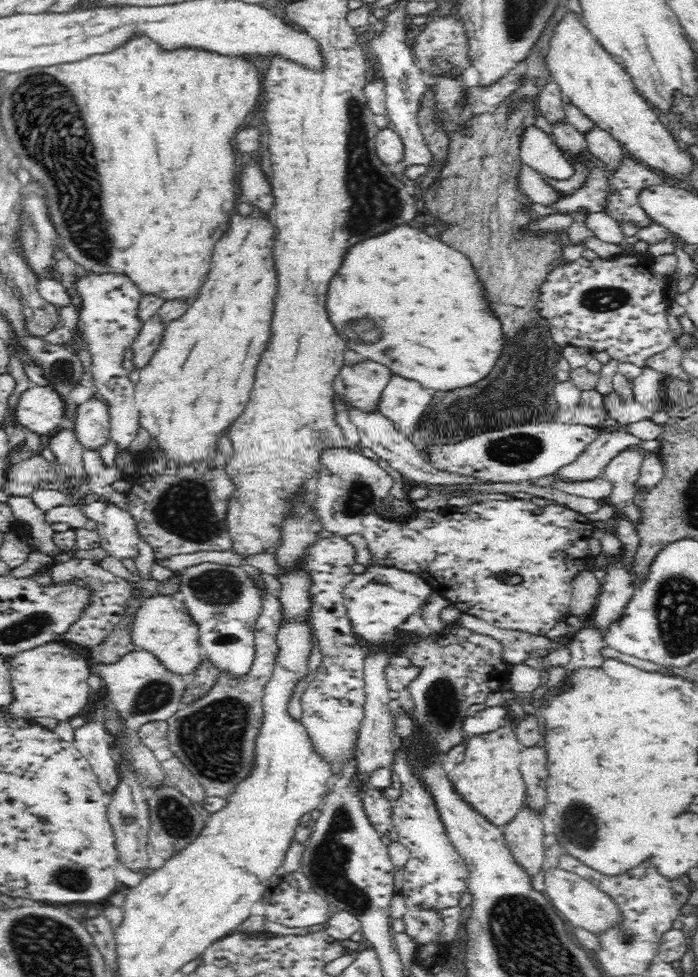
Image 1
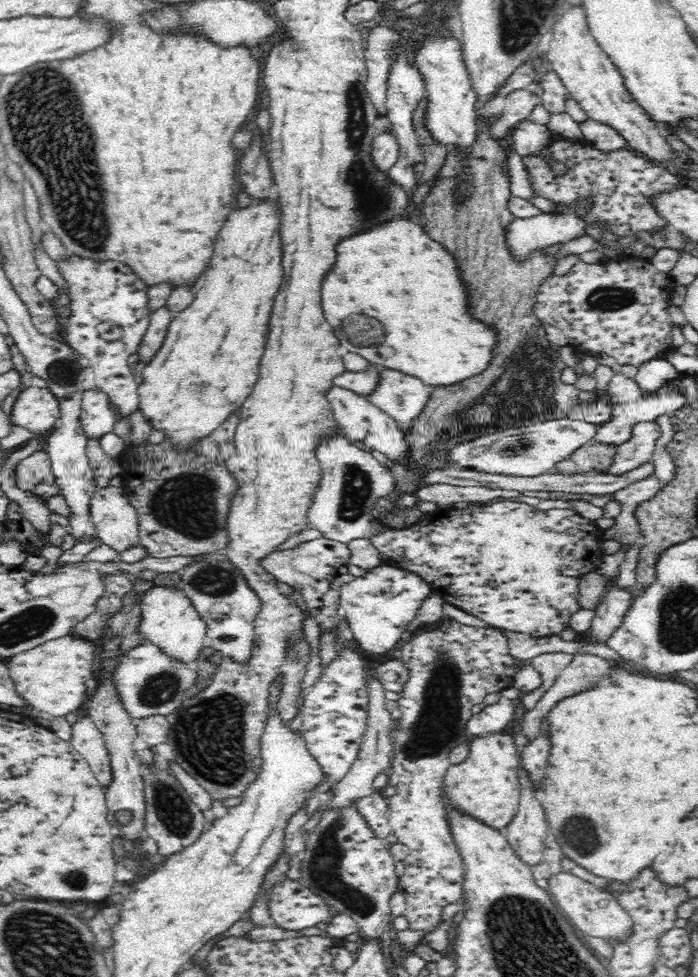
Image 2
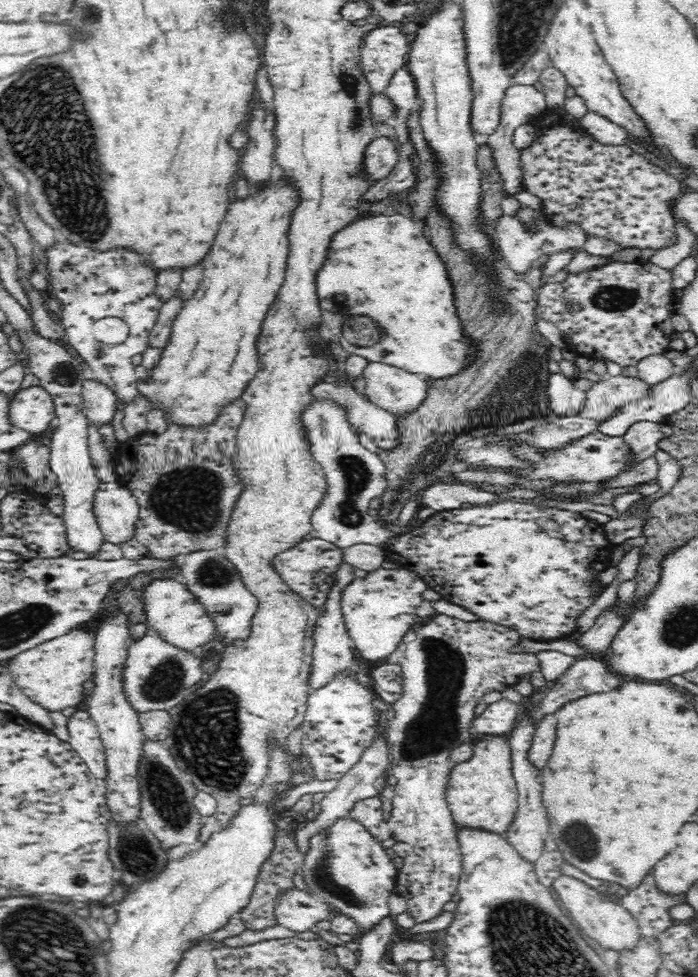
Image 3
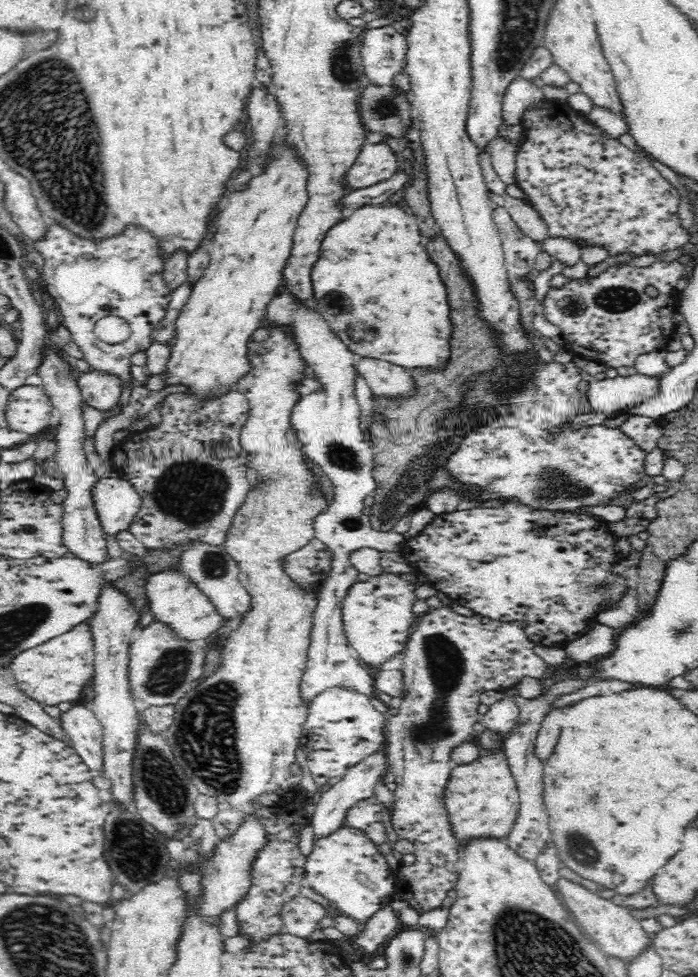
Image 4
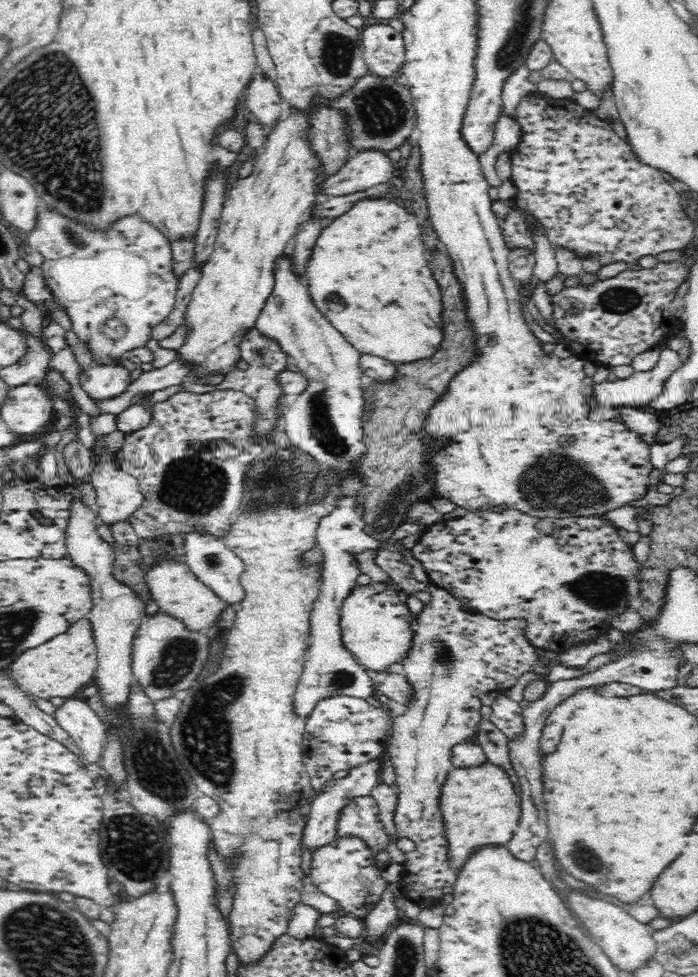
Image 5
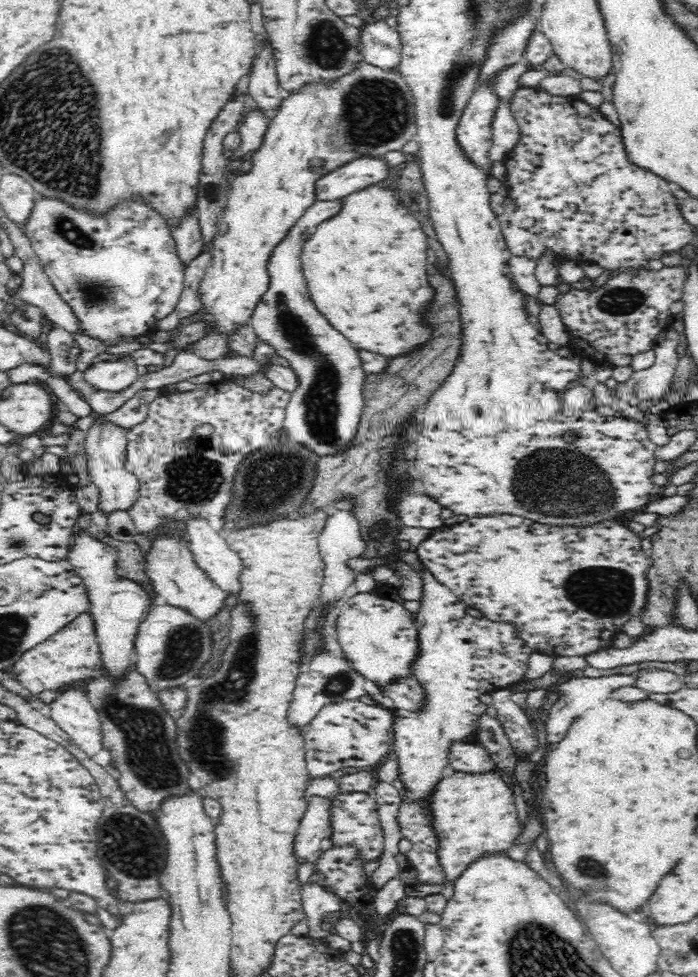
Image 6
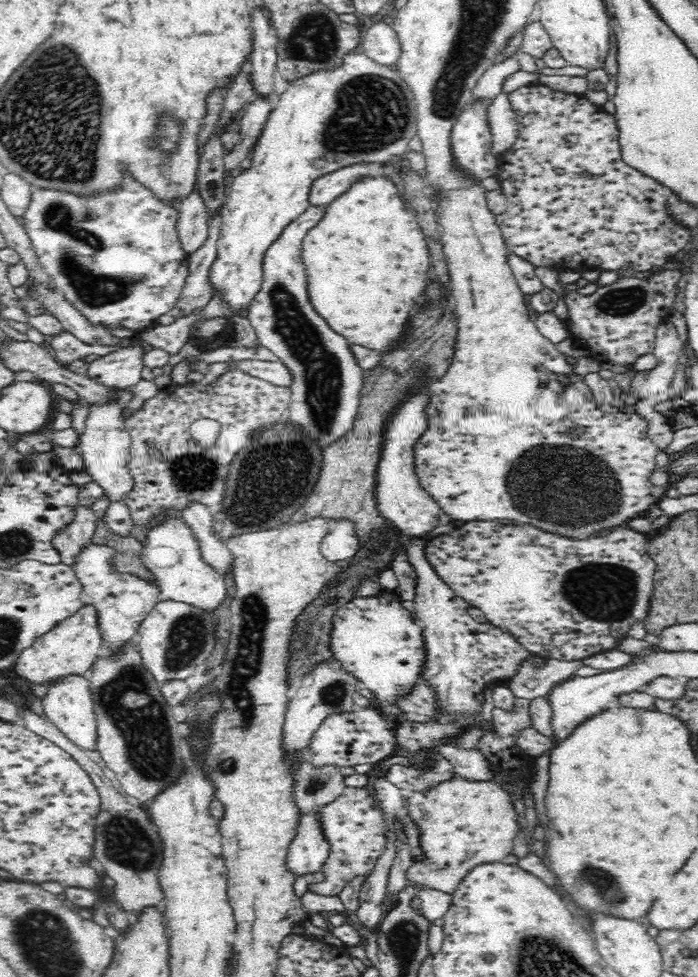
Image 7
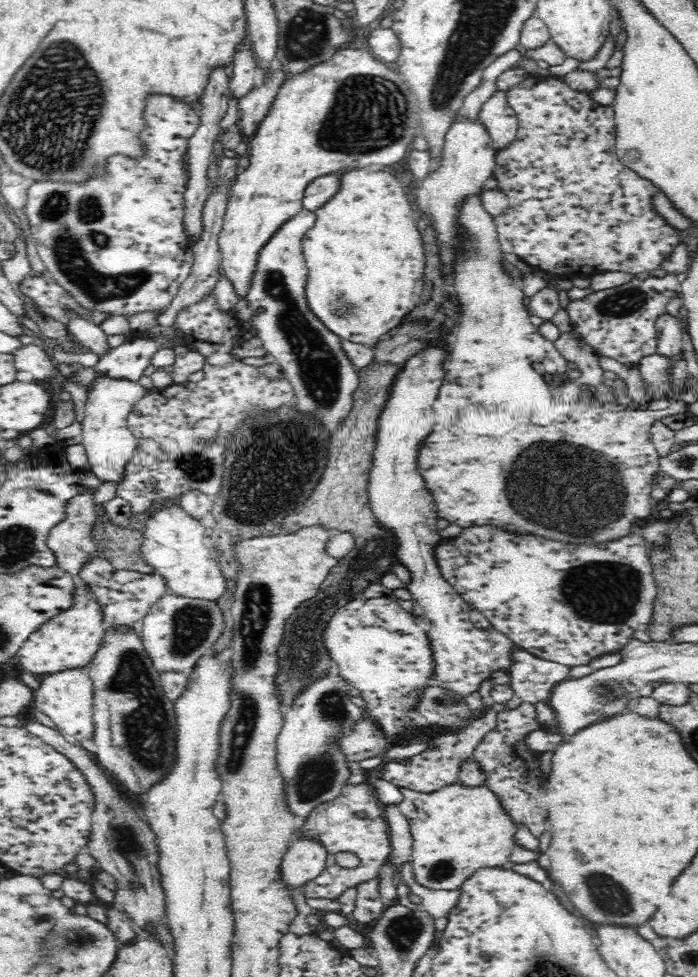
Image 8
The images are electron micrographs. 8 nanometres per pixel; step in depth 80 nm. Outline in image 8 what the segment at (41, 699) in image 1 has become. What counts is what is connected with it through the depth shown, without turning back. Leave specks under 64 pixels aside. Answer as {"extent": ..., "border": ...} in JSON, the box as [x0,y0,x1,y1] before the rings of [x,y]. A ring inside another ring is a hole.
{"extent":[17,580,104,679],"border":[[[77,580],[77,596],[75,606],[65,611],[60,617],[44,624],[39,632],[34,632],[18,652],[17,667],[21,671],[40,679],[42,676],[51,676],[68,670],[85,670],[88,664],[95,660],[96,654],[101,650],[104,642],[104,618],[96,598],[86,587],[86,583]]]}

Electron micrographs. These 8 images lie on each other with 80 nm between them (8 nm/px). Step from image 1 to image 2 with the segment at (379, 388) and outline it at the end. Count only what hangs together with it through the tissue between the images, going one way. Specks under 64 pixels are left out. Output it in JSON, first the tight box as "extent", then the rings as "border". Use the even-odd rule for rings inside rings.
{"extent":[333,363,383,398],"border":[[[370,363],[361,371],[344,371],[340,376],[335,376],[333,386],[351,390],[353,394],[357,394],[359,398],[370,398],[376,388],[383,382],[381,367]]]}

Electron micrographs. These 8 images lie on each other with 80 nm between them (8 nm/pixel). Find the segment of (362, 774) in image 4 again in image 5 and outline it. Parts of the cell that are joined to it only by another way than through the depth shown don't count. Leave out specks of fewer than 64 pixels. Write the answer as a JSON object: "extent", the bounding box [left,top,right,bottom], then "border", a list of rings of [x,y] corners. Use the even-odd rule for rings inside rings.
{"extent":[301,758,382,852],"border":[[[377,758],[368,760],[368,762],[351,768],[346,776],[336,779],[334,785],[325,788],[319,795],[314,795],[310,801],[310,814],[308,814],[308,822],[304,828],[301,846],[313,852],[316,847],[334,840],[337,836],[337,824],[343,808],[347,807],[352,800],[359,799],[360,796],[372,794],[375,786],[381,782],[380,770],[382,770],[380,760]]]}

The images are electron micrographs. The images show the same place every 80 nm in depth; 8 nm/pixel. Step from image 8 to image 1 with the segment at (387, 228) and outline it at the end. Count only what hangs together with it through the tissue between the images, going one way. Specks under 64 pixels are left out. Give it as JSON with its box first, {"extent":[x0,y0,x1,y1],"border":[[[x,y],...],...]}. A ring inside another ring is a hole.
{"extent":[327,224,504,392],"border":[[[402,224],[394,232],[388,232],[386,236],[366,240],[364,244],[352,248],[352,252],[346,256],[344,268],[340,268],[331,284],[332,288],[330,288],[327,300],[328,315],[331,316],[336,331],[346,341],[348,348],[362,354],[365,359],[388,365],[394,374],[400,375],[405,380],[414,380],[420,383],[422,388],[428,388],[430,391],[448,392],[477,385],[489,376],[492,368],[496,368],[496,362],[502,356],[504,348],[502,321],[492,309],[491,300],[488,299],[488,293],[486,292],[486,285],[484,285],[478,269],[474,267],[474,263],[469,259],[469,256],[458,252],[458,250],[442,241],[430,237],[428,233],[421,231],[420,226],[416,228]]]}

